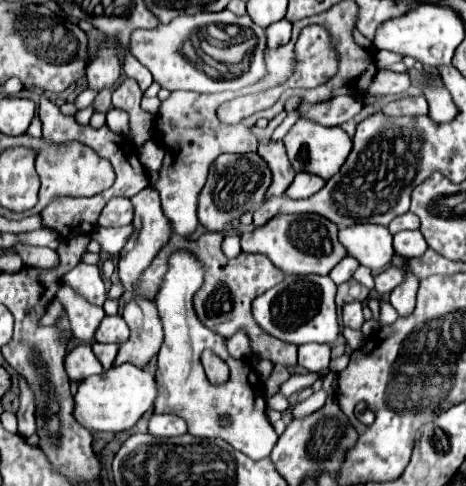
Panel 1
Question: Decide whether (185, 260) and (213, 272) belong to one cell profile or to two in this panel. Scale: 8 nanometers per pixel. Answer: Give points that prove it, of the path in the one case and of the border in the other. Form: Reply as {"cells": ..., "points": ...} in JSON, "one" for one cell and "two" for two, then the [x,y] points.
{"cells":"two","points":[[164,278],[168,270],[167,258],[177,248],[186,248],[193,251],[201,261],[201,264],[204,264],[204,284],[198,289],[196,295]]}

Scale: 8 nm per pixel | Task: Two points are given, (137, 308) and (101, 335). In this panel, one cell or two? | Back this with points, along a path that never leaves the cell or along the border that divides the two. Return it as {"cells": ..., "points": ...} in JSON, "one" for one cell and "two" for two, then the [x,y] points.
{"cells":"two","points":[[119,344],[125,343],[129,339],[129,336],[131,335],[130,328],[128,327],[128,324],[124,321],[124,319],[122,319],[121,315]]}

